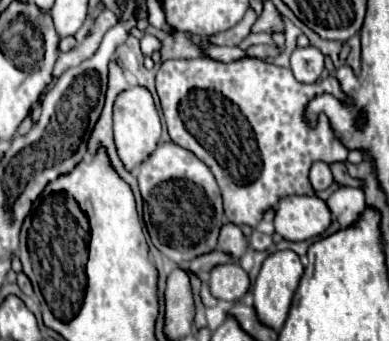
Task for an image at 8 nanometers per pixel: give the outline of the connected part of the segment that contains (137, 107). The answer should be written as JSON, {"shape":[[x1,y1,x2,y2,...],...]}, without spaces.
{"shape":[[139,85,131,87,117,97,115,109,113,109,113,135,115,135,117,155,123,161,127,171,133,171,155,151,157,141,161,137,161,119,153,103,153,97,145,87,139,87]]}

